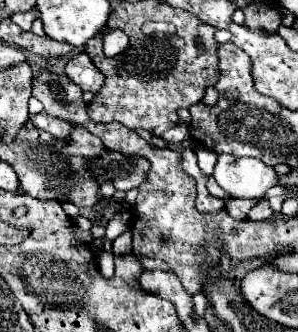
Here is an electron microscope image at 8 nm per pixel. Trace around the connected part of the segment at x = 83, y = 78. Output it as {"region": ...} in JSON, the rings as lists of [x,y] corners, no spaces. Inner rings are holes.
{"region":[[[85,52],[73,56],[67,60],[65,64],[65,74],[77,84],[81,86],[81,90],[89,90],[93,94],[97,94],[103,88],[103,72],[97,70],[93,66],[93,62],[89,60],[89,56]]]}

